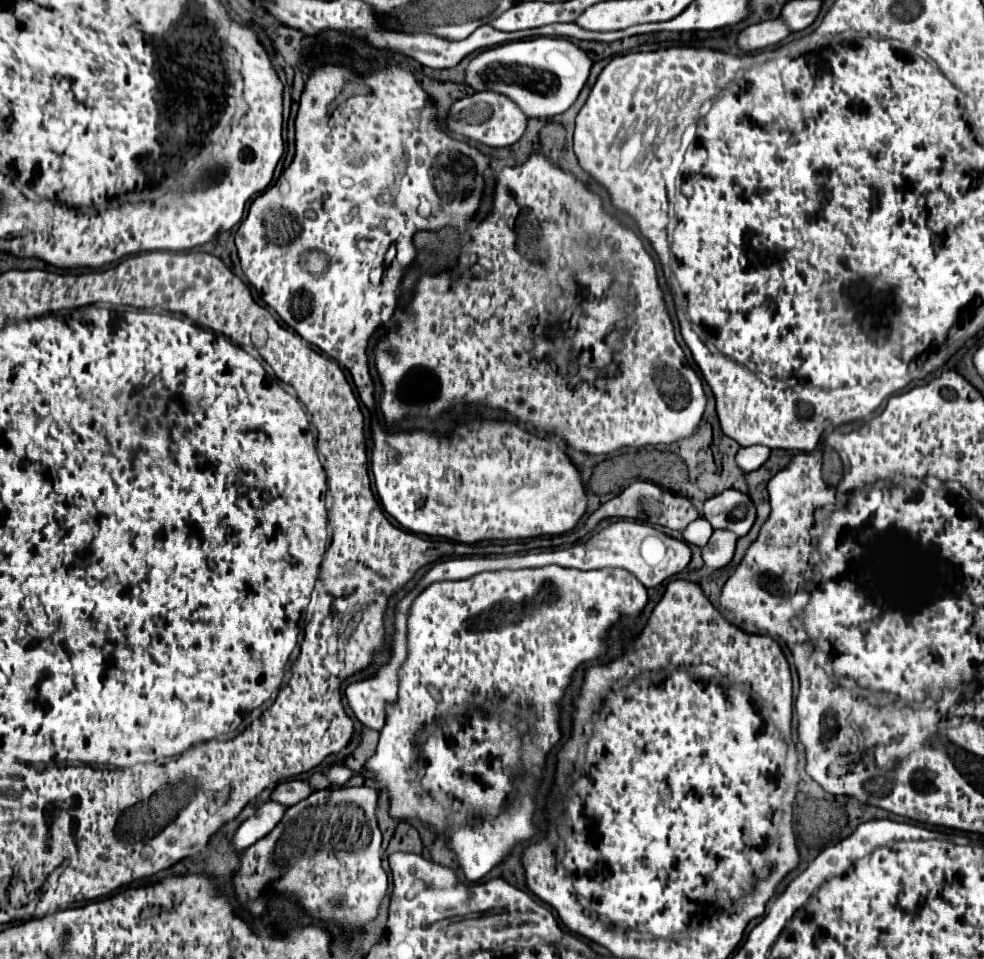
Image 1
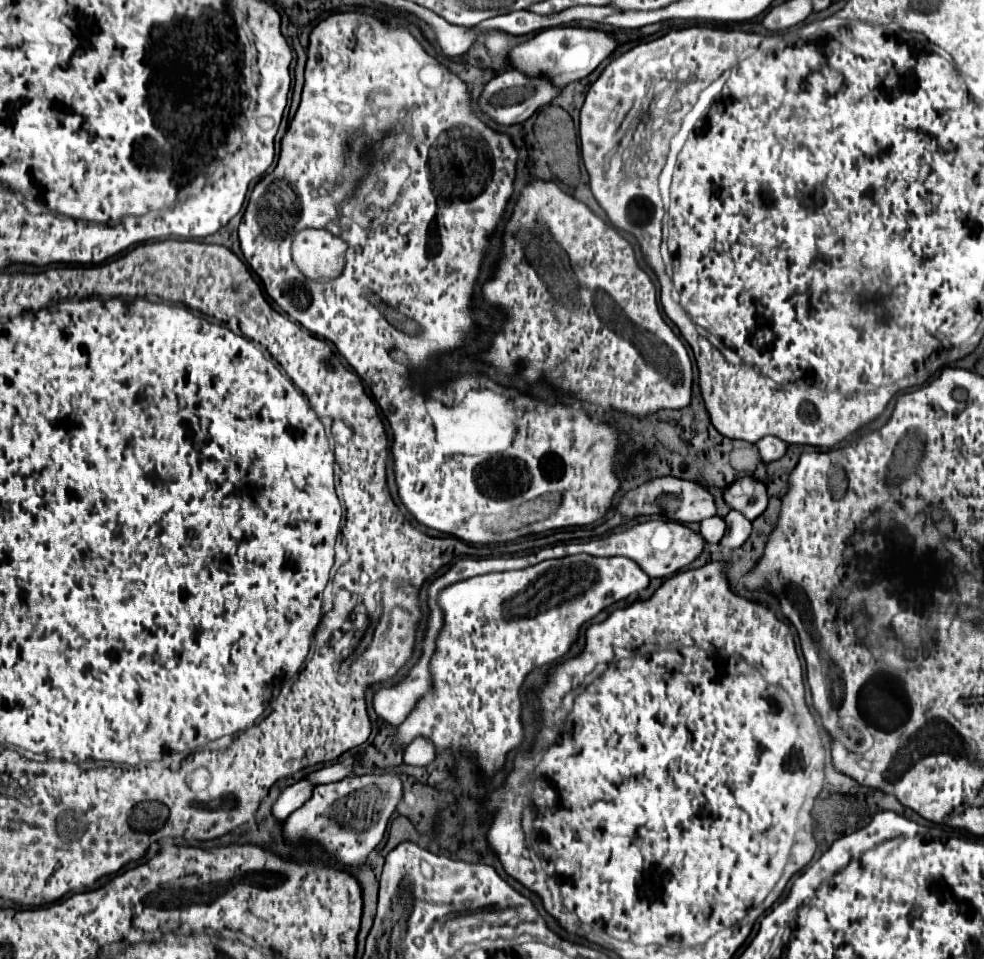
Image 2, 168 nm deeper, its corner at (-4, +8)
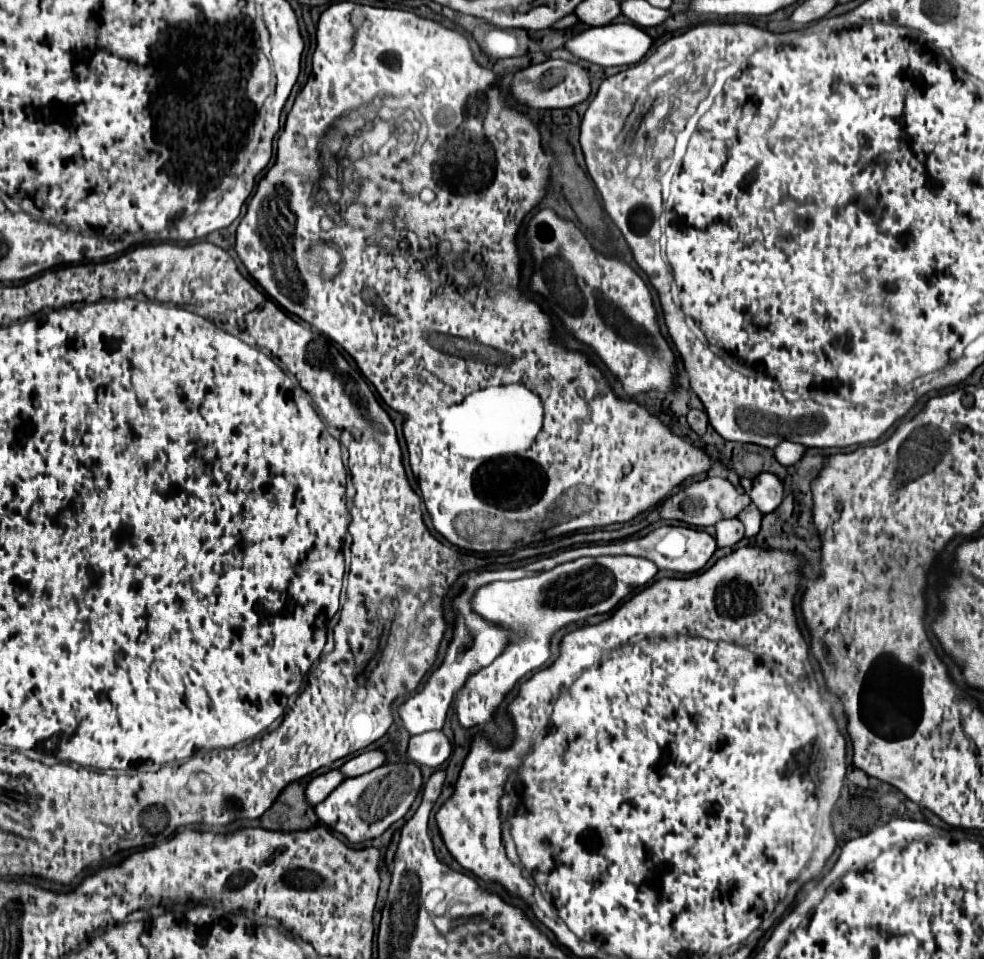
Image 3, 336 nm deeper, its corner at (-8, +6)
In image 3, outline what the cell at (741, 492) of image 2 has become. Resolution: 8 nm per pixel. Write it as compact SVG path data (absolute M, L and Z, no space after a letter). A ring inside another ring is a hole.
M761 473L753 479L751 501L761 509L761 513L769 513L777 509L783 501L783 481L773 473Z

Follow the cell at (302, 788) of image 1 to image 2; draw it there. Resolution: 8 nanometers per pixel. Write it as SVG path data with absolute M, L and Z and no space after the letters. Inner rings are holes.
M335 763L335 765L323 767L323 769L319 769L319 771L313 771L313 773L311 773L311 775L307 775L305 779L307 779L309 783L323 785L323 783L341 781L341 779L345 779L349 773L351 773L351 769L349 769L349 767L343 767L341 763Z

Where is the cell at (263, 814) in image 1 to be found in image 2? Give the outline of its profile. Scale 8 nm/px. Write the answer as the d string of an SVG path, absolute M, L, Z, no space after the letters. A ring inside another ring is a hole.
M305 779L297 781L295 785L291 785L287 789L283 789L281 795L275 799L275 803L271 807L273 819L285 821L295 809L299 809L305 803L305 799L309 799L311 789L313 789L313 785L309 781L305 781Z

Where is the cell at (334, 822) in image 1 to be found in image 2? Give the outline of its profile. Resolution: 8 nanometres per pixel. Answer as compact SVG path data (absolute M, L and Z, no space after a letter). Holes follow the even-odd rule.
M363 775L345 777L337 783L317 785L313 795L283 823L283 837L299 845L303 841L315 841L333 859L349 867L363 867L369 853L381 843L387 821L401 799L403 785L397 775ZM355 793L355 795L353 795Z

